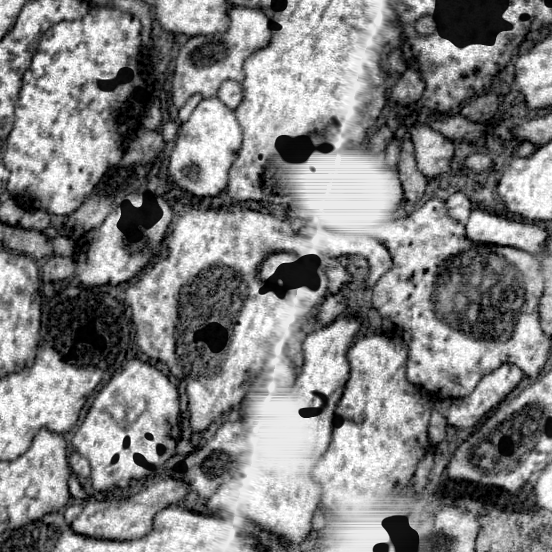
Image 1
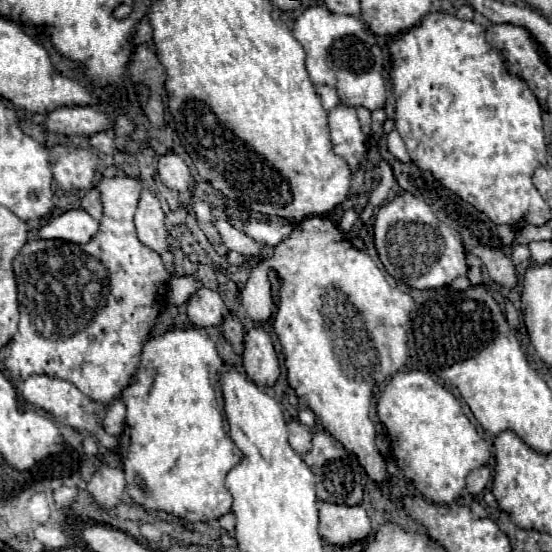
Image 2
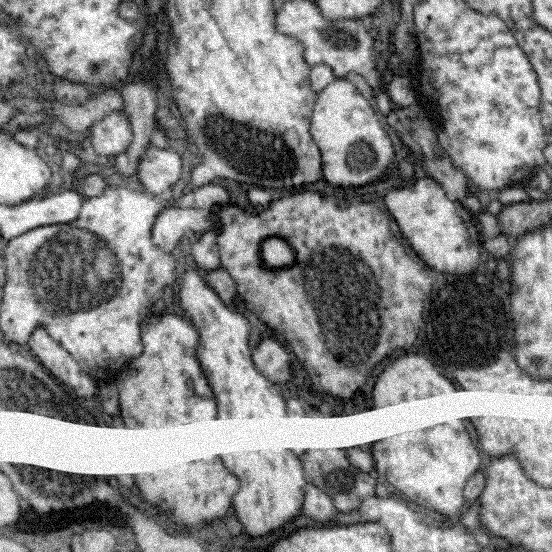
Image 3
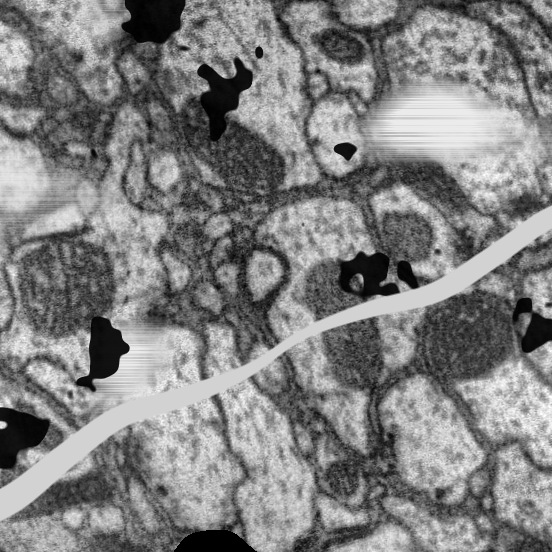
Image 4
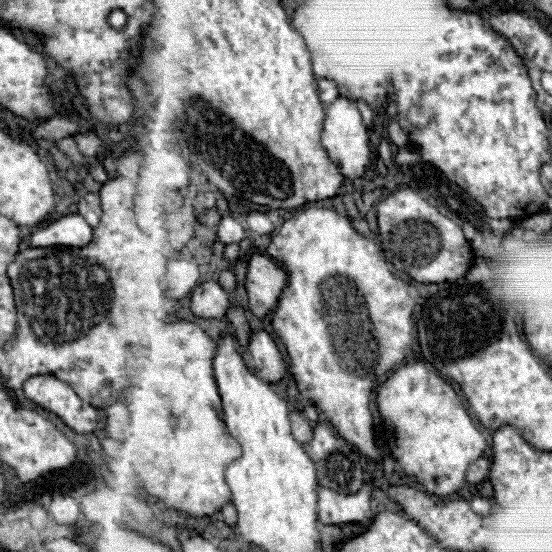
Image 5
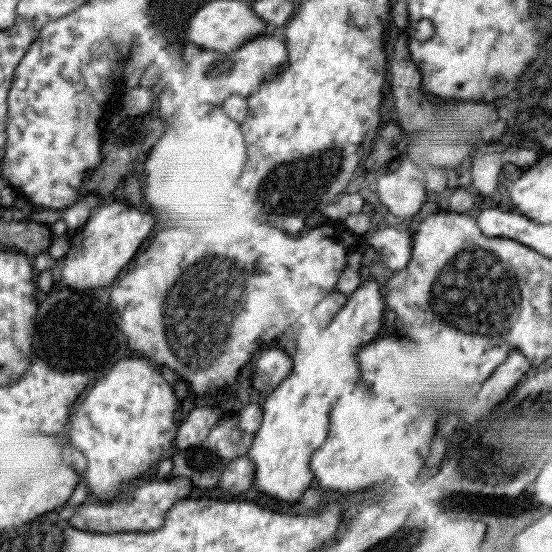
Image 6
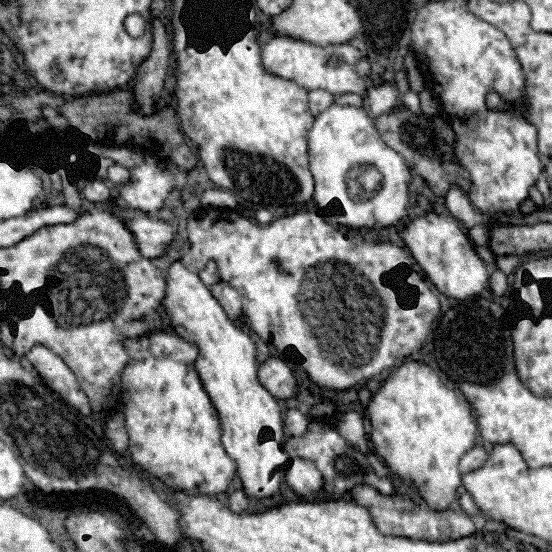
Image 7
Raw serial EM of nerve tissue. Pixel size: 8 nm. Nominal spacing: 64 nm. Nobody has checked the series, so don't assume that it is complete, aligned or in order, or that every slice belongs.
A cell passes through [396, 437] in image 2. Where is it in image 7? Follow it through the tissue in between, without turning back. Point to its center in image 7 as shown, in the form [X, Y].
[420, 428]

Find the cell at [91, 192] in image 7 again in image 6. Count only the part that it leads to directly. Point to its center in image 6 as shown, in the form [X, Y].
[460, 202]

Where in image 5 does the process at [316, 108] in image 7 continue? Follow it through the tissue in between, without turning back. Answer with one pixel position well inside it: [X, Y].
[328, 92]

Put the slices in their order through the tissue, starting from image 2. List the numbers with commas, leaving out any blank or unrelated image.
2, 5, 4, 1, 3, 6, 7

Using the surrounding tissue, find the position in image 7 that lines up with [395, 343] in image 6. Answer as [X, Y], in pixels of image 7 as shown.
[161, 336]

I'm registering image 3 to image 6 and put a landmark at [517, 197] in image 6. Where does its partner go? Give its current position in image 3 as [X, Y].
[39, 181]

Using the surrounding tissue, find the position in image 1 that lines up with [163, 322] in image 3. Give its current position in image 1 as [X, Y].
[385, 342]

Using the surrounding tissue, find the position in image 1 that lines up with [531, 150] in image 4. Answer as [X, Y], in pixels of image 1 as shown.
[18, 152]

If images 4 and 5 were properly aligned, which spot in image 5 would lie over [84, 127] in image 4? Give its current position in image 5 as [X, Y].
[89, 143]

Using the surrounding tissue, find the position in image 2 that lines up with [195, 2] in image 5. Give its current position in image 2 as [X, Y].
[196, 9]

